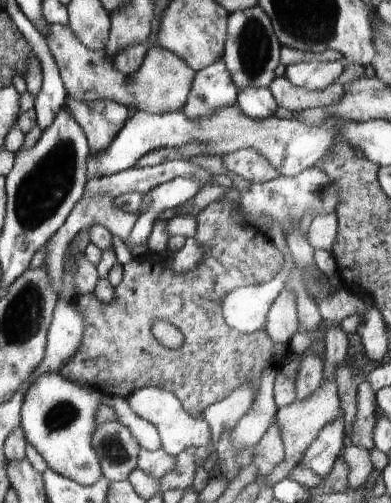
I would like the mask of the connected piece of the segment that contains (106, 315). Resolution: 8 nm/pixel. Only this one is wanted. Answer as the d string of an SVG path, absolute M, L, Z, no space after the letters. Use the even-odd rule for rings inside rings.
M234 200L210 203L195 217L198 223L195 241L203 250L196 268L188 272L168 270L158 255L149 252L142 258L133 257L123 266L122 282L113 287L115 299L110 304L102 304L93 294L79 297L79 306L85 318L83 345L59 372L63 379L80 386L92 386L105 396L124 400L147 386L161 388L174 393L188 414L199 417L203 416L208 406L228 397L243 383L252 383L256 395L262 371L267 366L281 369L284 361L293 353L290 344L274 344L264 330L246 335L232 330L223 321L221 304L224 297L234 289L264 284L276 278L283 269L283 254L264 232L243 220ZM156 319L168 321L182 333L184 342L179 349L163 347L156 341L151 331Z

